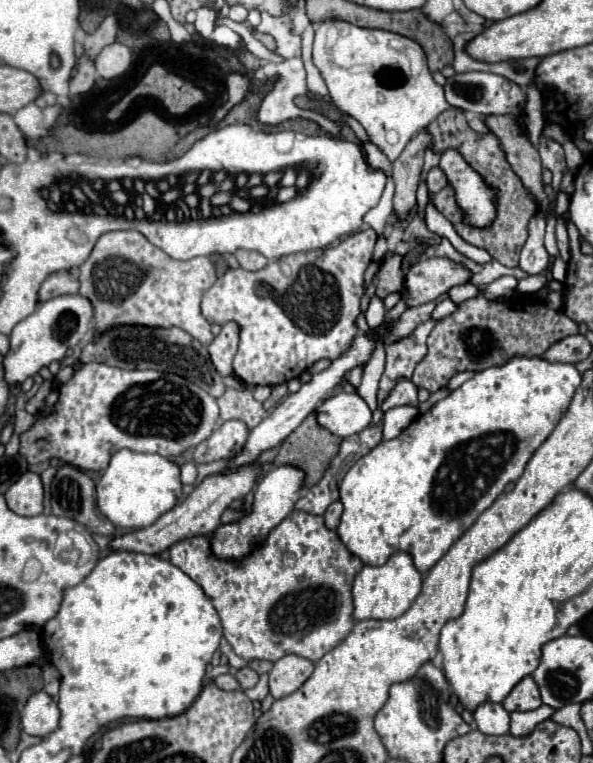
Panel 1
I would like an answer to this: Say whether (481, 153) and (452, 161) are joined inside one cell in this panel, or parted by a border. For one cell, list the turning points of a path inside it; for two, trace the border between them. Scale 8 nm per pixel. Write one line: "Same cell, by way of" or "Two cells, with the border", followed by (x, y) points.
Two cells, with the border (441, 152), (448, 149), (457, 149), (464, 156), (468, 165), (471, 165), (472, 169), (477, 171), (482, 176), (482, 179), (497, 191), (496, 206)

